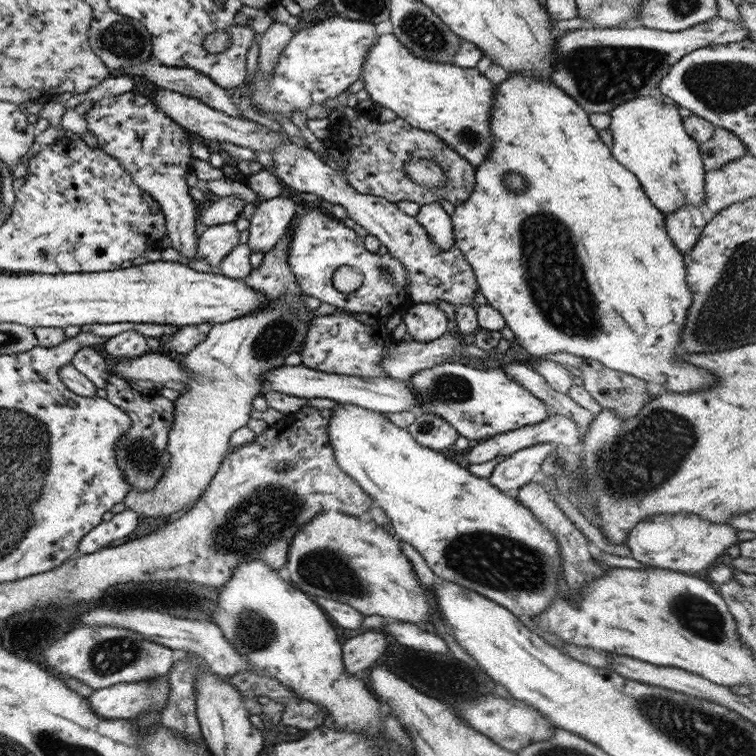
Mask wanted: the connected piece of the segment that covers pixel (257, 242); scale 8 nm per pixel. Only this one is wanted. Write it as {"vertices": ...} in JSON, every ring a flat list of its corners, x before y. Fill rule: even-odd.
{"vertices":[[279,195,272,199,261,200,249,221,243,241,252,252,267,253,281,240,295,213,294,202]]}

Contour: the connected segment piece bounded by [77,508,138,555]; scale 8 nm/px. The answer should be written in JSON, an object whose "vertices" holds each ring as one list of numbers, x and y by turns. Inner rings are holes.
{"vertices":[[129,509,113,515,111,520,97,524,87,532,77,548,77,555,87,555,107,547,111,541,127,537,137,526,138,515]]}

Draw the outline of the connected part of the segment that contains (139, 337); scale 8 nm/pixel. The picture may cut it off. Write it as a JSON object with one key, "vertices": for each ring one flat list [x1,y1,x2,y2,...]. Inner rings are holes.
{"vertices":[[135,330,123,331,109,337,102,345,102,350,116,360,135,358,149,352,147,337]]}

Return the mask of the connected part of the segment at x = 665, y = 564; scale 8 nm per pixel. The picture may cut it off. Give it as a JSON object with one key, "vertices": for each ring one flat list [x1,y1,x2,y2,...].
{"vertices":[[659,514,655,516,647,516,639,520,635,524,629,534,627,534,624,544,629,547,631,557,637,562,646,566,657,567,685,574,696,574,699,570,703,570,706,566,713,565,715,559,722,554,725,549,729,549,731,545,738,544,736,540,735,530,727,527,724,523,711,523,703,517,695,514]]}

